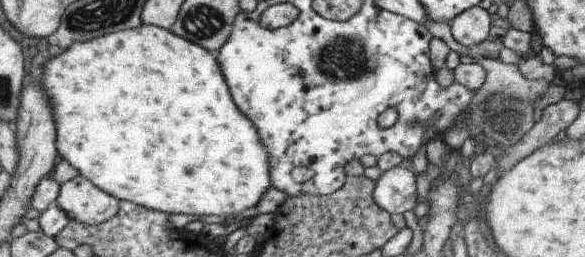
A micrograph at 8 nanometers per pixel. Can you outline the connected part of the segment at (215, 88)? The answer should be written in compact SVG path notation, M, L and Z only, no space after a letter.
M140 23L135 28L123 29L109 34L99 35L89 40L71 43L56 55L50 56L41 67L42 79L39 88L49 98L49 108L53 115L55 129L55 150L58 157L67 162L87 179L94 187L123 202L164 212L182 215L232 215L250 207L256 207L260 195L270 187L267 155L265 147L258 139L254 126L236 109L228 86L222 77L221 69L214 53L202 49L199 45L150 24Z

